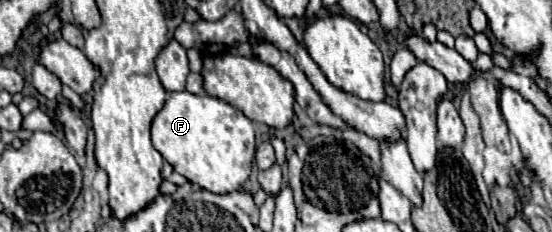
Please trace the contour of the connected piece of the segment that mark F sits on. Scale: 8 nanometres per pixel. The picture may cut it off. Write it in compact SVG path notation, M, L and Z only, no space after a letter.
M170 92L164 108L152 122L152 144L178 174L214 194L240 190L252 174L256 152L252 120L238 108L208 94L194 96L190 92Z

